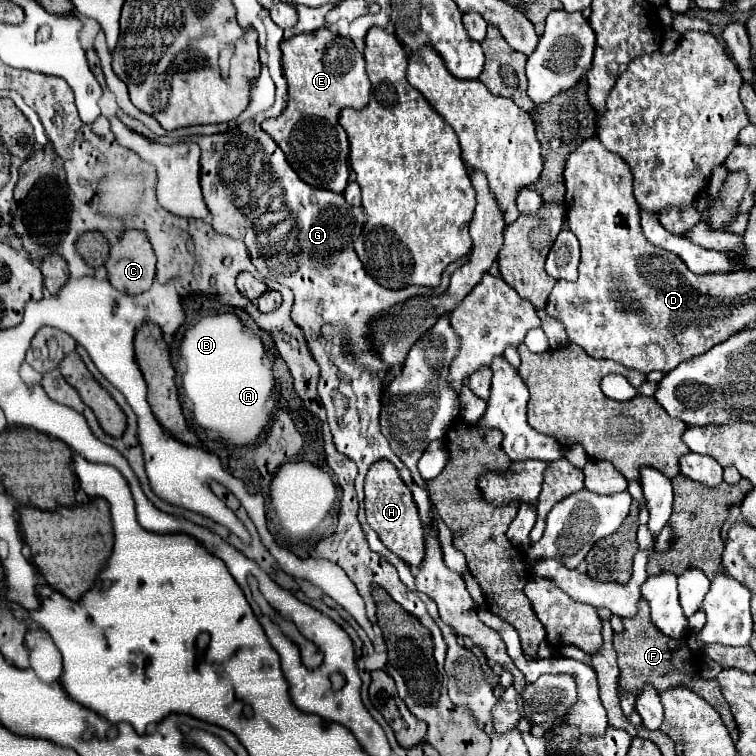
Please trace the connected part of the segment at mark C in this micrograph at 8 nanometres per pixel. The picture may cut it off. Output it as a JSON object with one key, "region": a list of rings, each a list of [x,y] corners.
{"region":[[[126,231],[124,237],[112,247],[110,251],[110,259],[106,261],[106,269],[108,269],[108,281],[120,291],[120,293],[128,293],[128,295],[138,295],[150,289],[150,285],[154,283],[156,277],[156,257],[152,255],[152,247],[146,241],[146,235],[142,231]]]}

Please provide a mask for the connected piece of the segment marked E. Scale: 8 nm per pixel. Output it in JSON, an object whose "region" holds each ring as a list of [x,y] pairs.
{"region":[[[326,27],[294,35],[280,45],[284,77],[288,81],[288,107],[274,119],[266,119],[260,127],[266,131],[276,145],[284,151],[286,161],[298,173],[298,177],[318,189],[328,189],[334,193],[342,193],[348,183],[348,135],[338,123],[338,113],[346,107],[364,109],[370,99],[370,79],[366,73],[366,63],[362,53],[354,47],[352,39],[342,37]]]}

